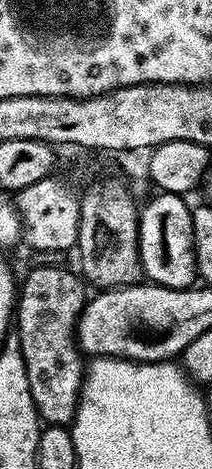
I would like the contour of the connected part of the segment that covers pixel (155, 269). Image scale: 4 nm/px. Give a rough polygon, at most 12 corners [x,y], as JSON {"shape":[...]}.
{"shape":[[182,195],[139,212],[143,274],[180,291],[196,282],[193,217]]}

